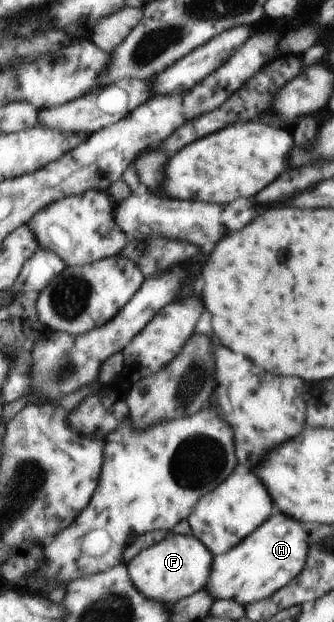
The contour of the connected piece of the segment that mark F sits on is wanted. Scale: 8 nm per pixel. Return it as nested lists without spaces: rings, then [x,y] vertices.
[[[174,535],[172,538],[166,536],[162,540],[137,552],[134,558],[127,562],[127,567],[129,568],[129,575],[139,593],[150,600],[172,605],[176,604],[177,600],[184,599],[204,588],[206,582],[208,582],[212,560],[213,554],[194,535]]]

